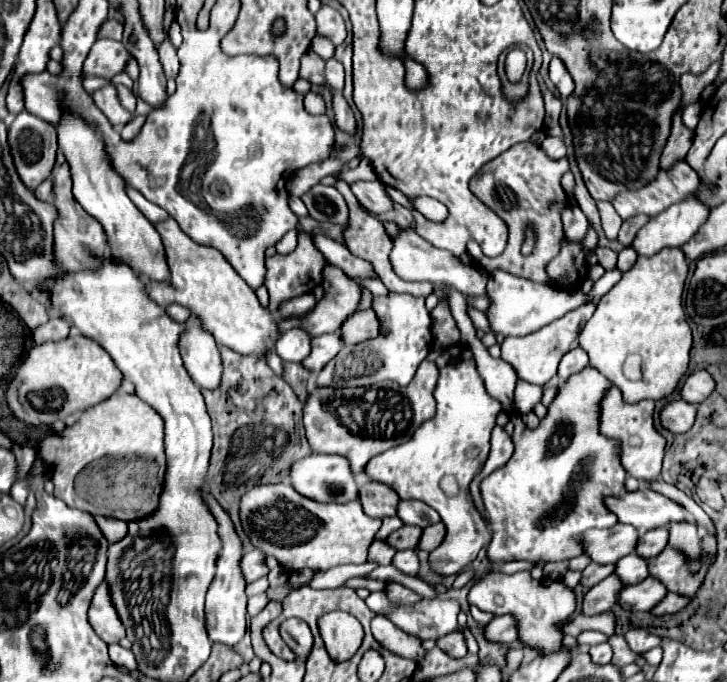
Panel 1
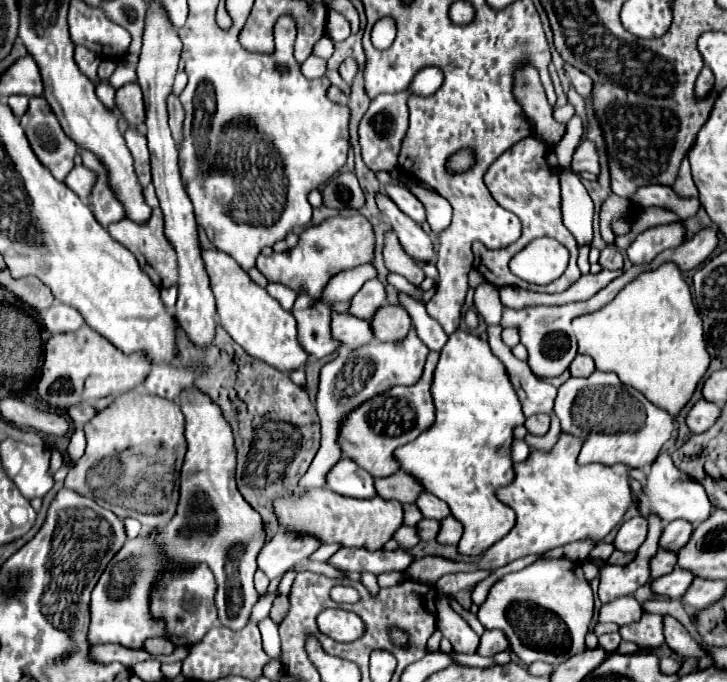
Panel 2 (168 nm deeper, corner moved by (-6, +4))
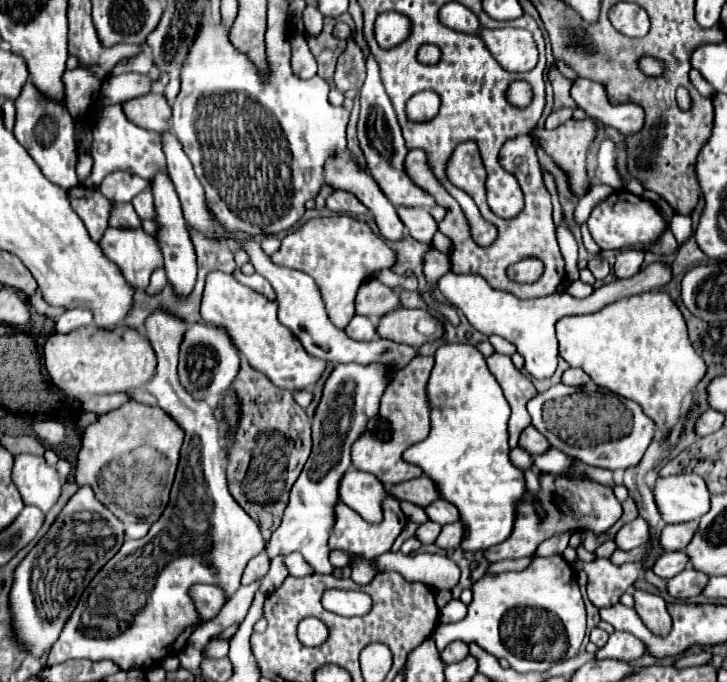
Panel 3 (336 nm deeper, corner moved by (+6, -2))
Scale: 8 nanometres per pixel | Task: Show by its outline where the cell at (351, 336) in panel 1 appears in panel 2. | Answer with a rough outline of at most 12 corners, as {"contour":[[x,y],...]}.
{"contour":[[384,305],[372,319],[378,341],[396,343],[412,329],[404,307]]}

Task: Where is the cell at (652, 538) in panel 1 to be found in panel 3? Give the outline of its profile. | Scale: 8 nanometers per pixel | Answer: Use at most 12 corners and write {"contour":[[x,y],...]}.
{"contour":[[698,521],[664,525],[660,547],[682,551],[692,539]]}

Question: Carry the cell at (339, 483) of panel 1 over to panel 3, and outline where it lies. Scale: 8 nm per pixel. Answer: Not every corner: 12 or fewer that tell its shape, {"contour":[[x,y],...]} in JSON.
{"contour":[[350,467],[340,479],[340,501],[366,521],[380,523],[382,483]]}

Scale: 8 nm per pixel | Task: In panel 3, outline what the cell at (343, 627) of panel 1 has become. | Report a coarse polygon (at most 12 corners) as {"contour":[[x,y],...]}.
{"contour":[[302,619],[298,639],[318,647],[328,639],[328,627],[320,619]]}

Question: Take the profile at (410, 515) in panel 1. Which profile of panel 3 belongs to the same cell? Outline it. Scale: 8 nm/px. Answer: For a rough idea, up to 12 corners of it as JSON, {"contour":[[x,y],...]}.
{"contour":[[444,499],[424,507],[430,521],[448,525],[458,521],[456,507]]}

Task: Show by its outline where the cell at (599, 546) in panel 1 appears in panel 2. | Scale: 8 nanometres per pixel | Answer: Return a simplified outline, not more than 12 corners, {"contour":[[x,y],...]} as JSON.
{"contour":[[632,517],[620,527],[614,545],[638,551],[646,539],[648,521]]}

